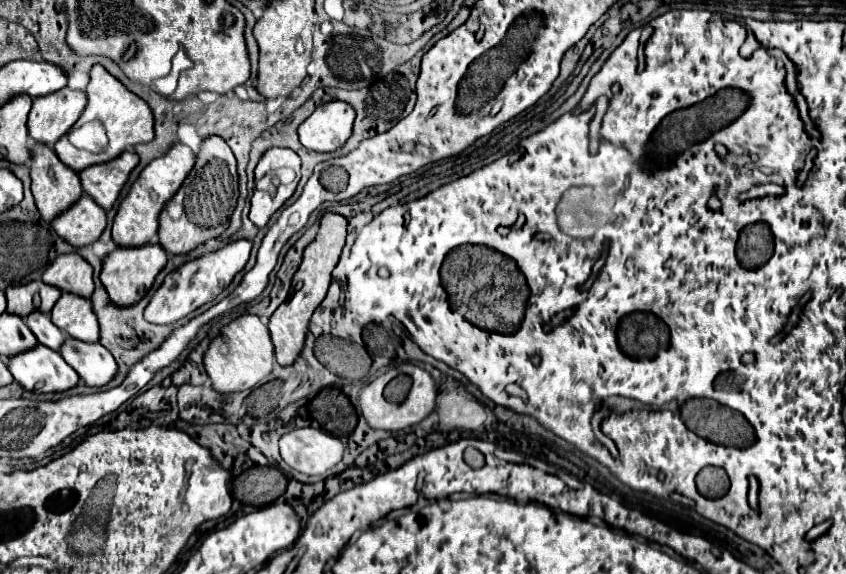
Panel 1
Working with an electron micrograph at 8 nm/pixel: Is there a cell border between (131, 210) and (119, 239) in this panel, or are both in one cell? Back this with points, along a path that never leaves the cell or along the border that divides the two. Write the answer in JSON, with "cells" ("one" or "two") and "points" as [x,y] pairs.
{"cells":"one","points":[[122,225]]}

